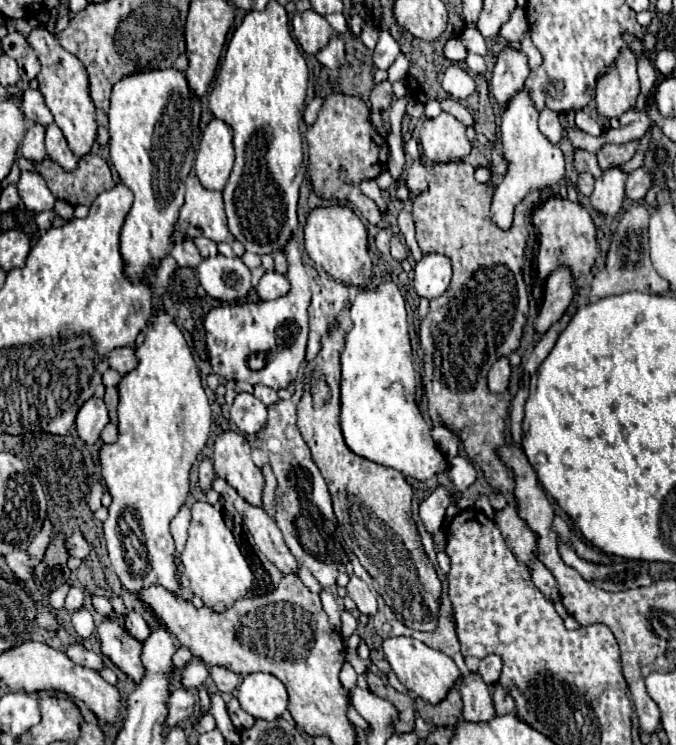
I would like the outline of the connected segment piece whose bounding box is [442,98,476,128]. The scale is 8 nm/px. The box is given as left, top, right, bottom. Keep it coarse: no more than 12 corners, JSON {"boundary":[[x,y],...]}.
{"boundary":[[452,98],[442,100],[442,110],[450,112],[464,126],[474,128],[474,114],[468,106]]}

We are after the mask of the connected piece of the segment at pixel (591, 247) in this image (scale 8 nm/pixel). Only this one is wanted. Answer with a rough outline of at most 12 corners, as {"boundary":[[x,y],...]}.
{"boundary":[[552,196],[532,214],[538,274],[590,272],[596,226],[576,200]]}

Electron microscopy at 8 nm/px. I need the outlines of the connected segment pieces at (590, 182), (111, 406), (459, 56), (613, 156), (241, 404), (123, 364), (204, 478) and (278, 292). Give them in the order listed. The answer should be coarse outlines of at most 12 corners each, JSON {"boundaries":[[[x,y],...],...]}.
{"boundaries":[[[588,172],[578,176],[576,186],[584,196],[594,190],[594,176]],[[116,386],[106,388],[104,402],[110,422],[118,424]],[[458,38],[444,46],[444,56],[450,62],[464,62],[466,48]],[[640,140],[606,144],[598,152],[602,170],[628,162]],[[238,394],[232,422],[244,434],[266,424],[266,406],[252,394]],[[130,346],[114,348],[108,362],[122,376],[138,364]],[[204,458],[200,462],[200,486],[210,490],[214,480],[214,464]],[[266,272],[258,284],[262,300],[276,300],[290,292],[288,278]]]}

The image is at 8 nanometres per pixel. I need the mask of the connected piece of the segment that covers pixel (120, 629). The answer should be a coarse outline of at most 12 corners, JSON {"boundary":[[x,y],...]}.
{"boundary":[[114,618],[98,626],[102,654],[138,682],[142,642]]}

